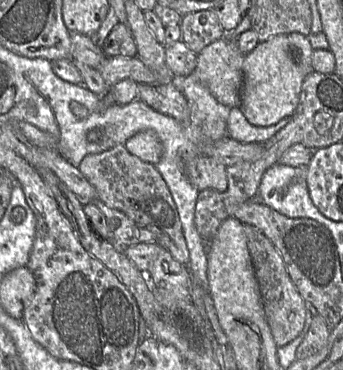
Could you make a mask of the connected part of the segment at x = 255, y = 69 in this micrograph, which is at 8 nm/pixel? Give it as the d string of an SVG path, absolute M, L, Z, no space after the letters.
M287 34L276 35L260 42L245 56L242 71L243 84L239 109L250 124L269 127L293 115L306 75L295 60Z

